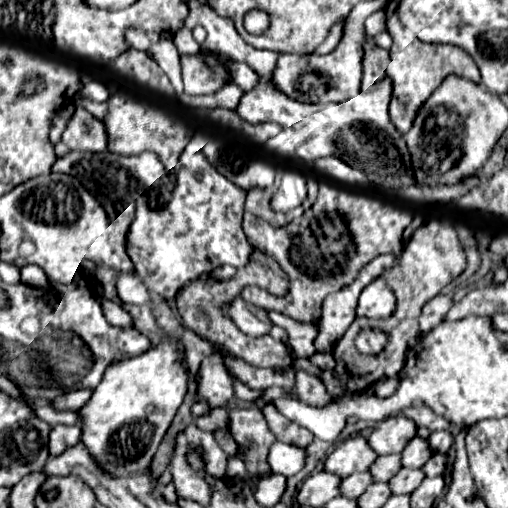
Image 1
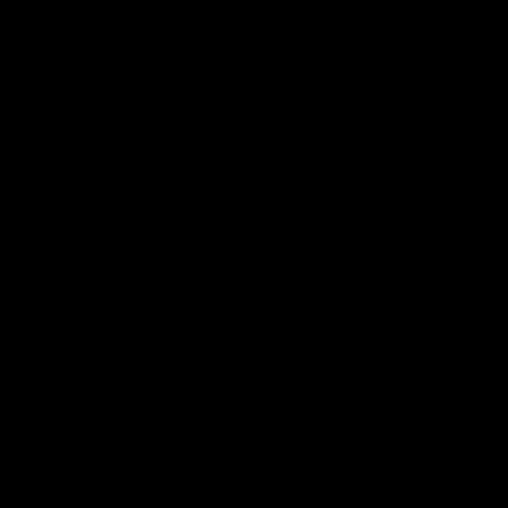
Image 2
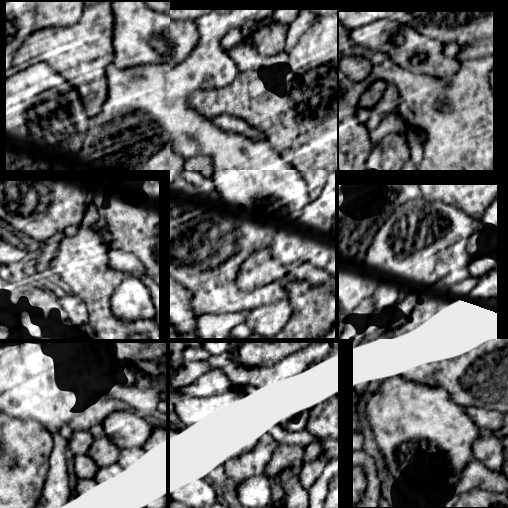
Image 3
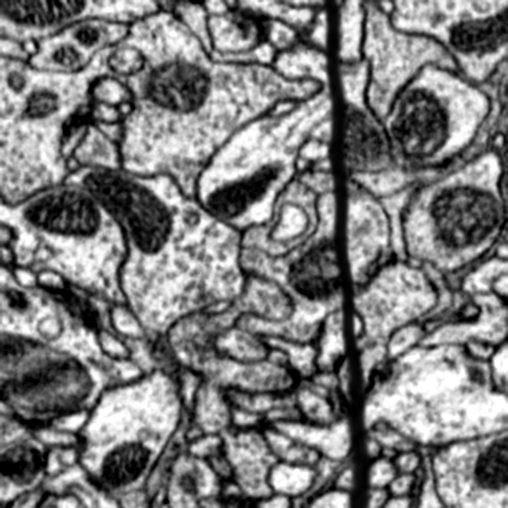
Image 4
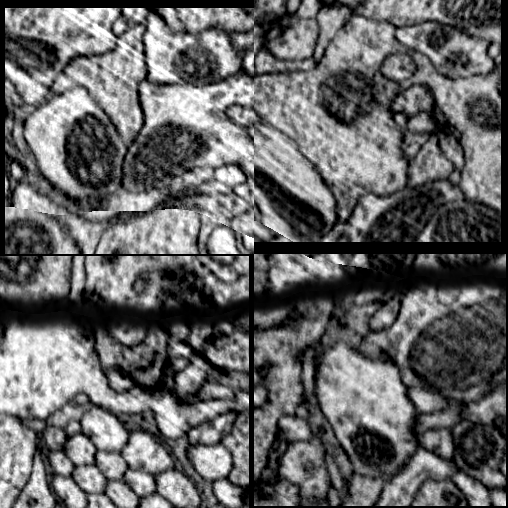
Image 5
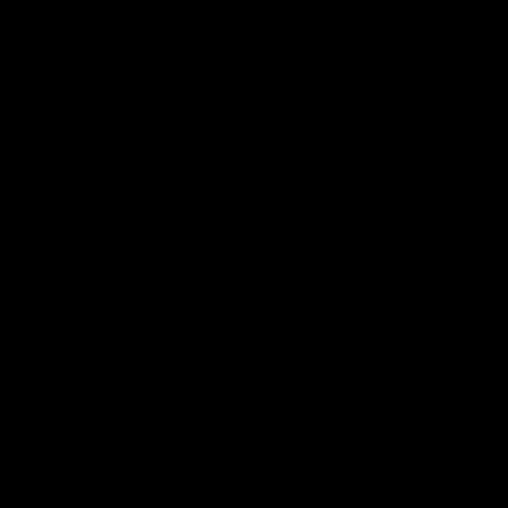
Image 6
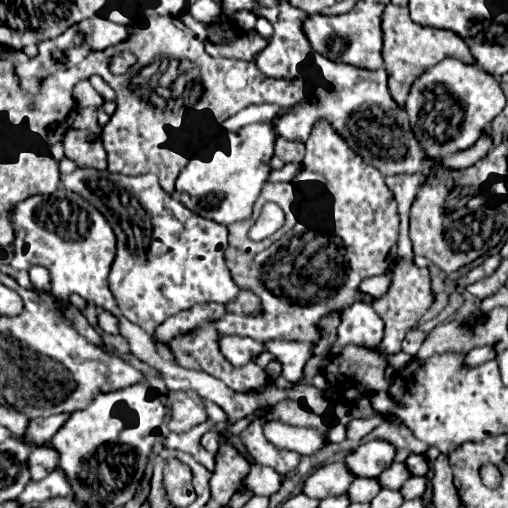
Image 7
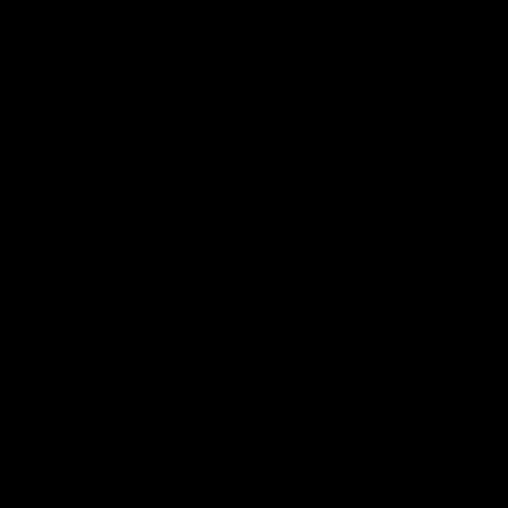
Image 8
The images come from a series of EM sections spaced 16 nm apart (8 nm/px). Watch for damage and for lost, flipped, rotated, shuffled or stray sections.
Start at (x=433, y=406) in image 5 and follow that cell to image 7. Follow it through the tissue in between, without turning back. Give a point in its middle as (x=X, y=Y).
(x=41, y=430)

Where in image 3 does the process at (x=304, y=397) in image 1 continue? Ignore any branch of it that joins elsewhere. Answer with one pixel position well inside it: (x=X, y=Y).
(x=213, y=383)

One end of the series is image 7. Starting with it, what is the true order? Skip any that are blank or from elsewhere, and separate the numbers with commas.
7, 3, 1, 4, 5

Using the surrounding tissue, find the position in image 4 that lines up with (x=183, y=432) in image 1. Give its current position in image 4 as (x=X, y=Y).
(x=175, y=457)

